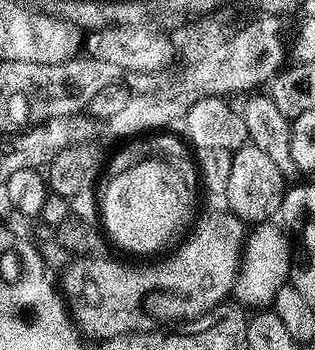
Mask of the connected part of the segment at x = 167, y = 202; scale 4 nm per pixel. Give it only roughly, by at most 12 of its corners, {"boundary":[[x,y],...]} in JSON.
{"boundary":[[157,159],[112,175],[102,230],[147,255],[191,215],[188,180]]}

